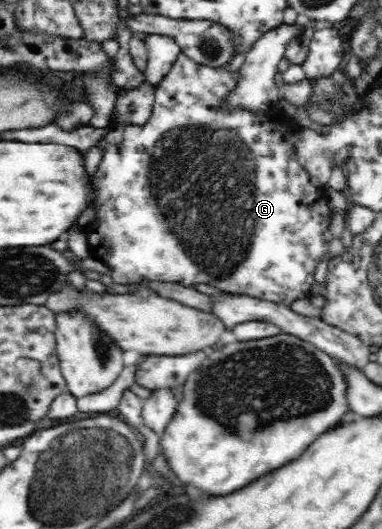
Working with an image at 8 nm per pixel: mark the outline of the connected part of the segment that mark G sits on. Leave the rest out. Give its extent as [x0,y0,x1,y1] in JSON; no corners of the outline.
[93,53,333,307]

